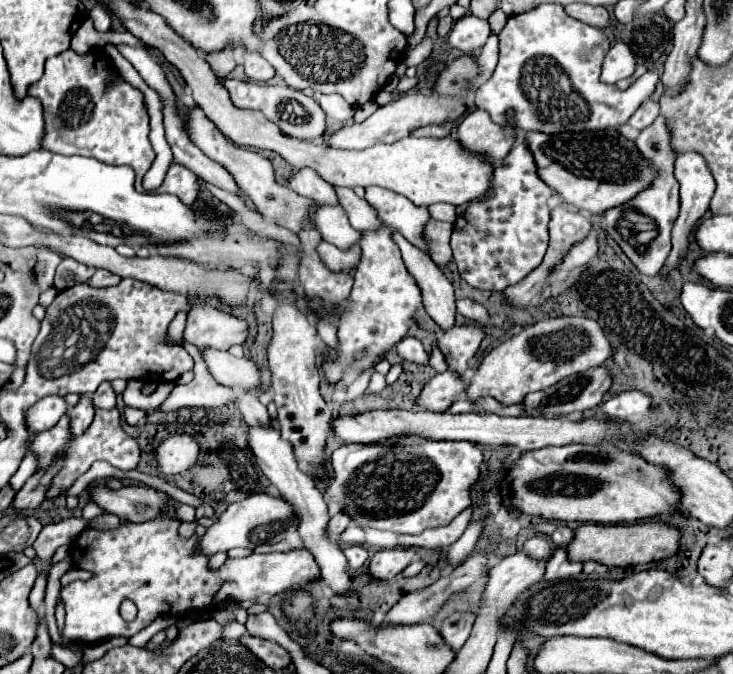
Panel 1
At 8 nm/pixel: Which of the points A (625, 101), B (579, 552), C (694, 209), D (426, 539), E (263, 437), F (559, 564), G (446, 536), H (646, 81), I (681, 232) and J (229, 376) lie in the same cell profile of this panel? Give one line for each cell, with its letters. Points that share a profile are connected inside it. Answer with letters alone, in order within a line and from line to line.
A H
B
C I
D G
E
F
J

